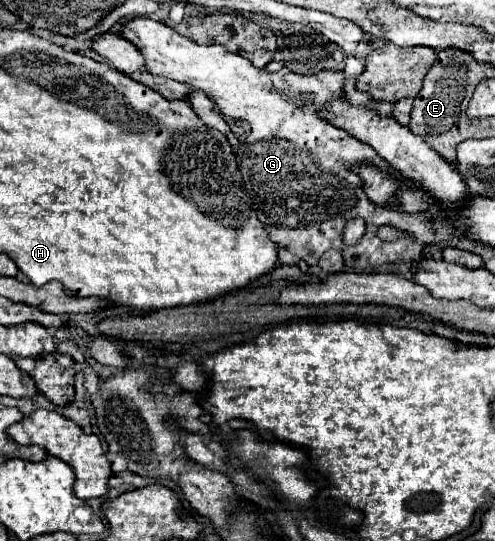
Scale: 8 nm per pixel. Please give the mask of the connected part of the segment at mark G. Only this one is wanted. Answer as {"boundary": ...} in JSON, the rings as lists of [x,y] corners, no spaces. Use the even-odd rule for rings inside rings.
{"boundary":[[[136,18],[128,22],[122,28],[122,36],[144,54],[148,72],[188,82],[190,86],[204,90],[224,116],[244,118],[250,122],[252,134],[236,150],[238,168],[246,192],[252,196],[258,218],[268,230],[272,242],[288,248],[310,266],[316,266],[320,256],[330,248],[342,252],[348,268],[370,268],[386,262],[418,264],[422,260],[422,246],[434,240],[434,226],[438,220],[424,210],[404,212],[394,206],[374,204],[364,194],[360,174],[352,168],[368,162],[384,174],[390,174],[392,166],[380,158],[372,146],[356,140],[352,134],[324,118],[324,106],[328,106],[328,100],[344,94],[346,76],[342,70],[294,74],[288,72],[288,68],[280,68],[274,74],[264,72],[254,68],[248,58],[234,54],[220,44],[200,46],[152,18]],[[308,94],[314,94],[312,102],[296,102]],[[352,218],[362,218],[366,222],[366,232],[358,244],[348,246],[342,240],[342,234],[346,222]],[[382,224],[392,224],[416,238],[382,242],[376,234]]]}

